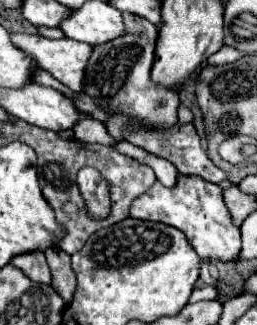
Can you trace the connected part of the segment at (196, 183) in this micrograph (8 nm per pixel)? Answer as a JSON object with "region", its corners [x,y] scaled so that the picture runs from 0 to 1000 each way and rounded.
{"region":[[[696,542],[673,578],[642,578],[626,560],[603,560],[564,591],[564,603],[541,603],[518,622],[510,665],[541,677],[595,677],[696,702],[790,800],[899,806],[930,794],[938,714],[899,683],[899,665],[868,622],[868,585],[844,566],[798,560],[774,542]]]}

